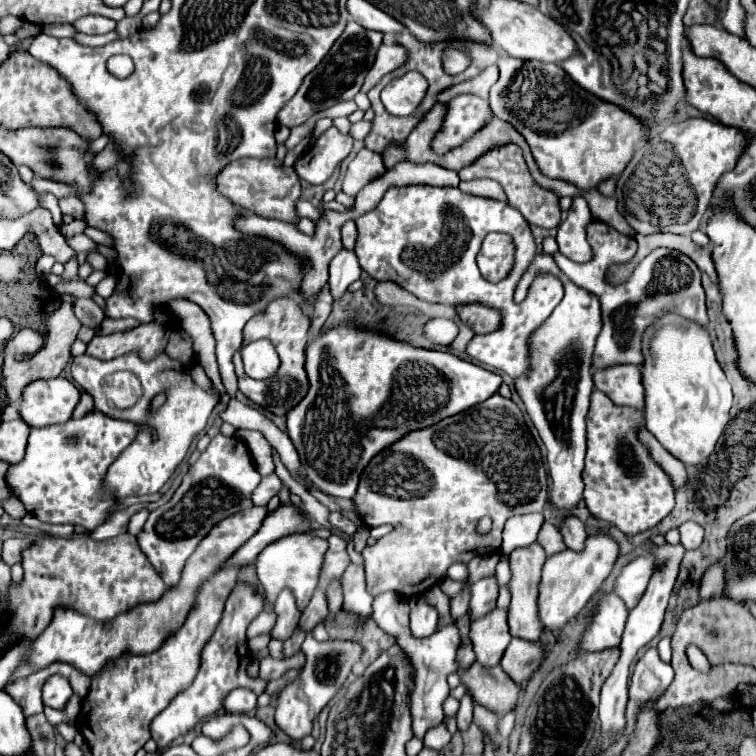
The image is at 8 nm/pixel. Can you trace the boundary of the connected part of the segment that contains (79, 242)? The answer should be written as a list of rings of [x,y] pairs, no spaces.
[[[76,234],[76,236],[72,236],[72,238],[66,238],[66,240],[68,240],[68,242],[70,242],[70,246],[72,246],[72,248],[76,248],[78,252],[92,250],[92,246],[94,246],[92,238],[88,238],[86,234]]]

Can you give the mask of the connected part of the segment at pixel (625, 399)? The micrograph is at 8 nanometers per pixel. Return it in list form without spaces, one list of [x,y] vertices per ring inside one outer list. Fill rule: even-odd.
[[[612,366],[594,374],[594,386],[614,404],[644,410],[644,386],[638,366]]]

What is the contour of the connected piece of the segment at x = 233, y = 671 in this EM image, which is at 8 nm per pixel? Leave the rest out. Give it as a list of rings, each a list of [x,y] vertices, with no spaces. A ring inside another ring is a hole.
[[[240,582],[232,590],[232,594],[228,596],[226,606],[224,606],[222,622],[218,624],[214,636],[210,638],[208,646],[202,652],[202,664],[196,674],[196,680],[192,682],[192,686],[188,690],[184,690],[180,696],[176,696],[170,702],[170,706],[166,710],[162,710],[150,724],[152,740],[156,740],[158,748],[166,748],[174,738],[192,730],[200,720],[214,716],[222,708],[222,698],[230,690],[242,686],[242,688],[250,688],[252,692],[256,692],[256,696],[260,696],[266,690],[266,684],[268,684],[266,680],[262,680],[262,678],[252,680],[246,676],[246,666],[252,660],[248,646],[246,646],[246,628],[262,610],[264,610],[264,596],[258,594],[256,588]]]

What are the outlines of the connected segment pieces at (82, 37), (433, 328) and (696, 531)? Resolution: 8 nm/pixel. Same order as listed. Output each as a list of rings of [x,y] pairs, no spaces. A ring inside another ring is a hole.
[[[112,30],[108,34],[100,34],[100,36],[88,36],[88,34],[76,34],[74,36],[80,44],[86,44],[86,46],[102,46],[102,44],[108,44],[112,40],[118,38],[118,32]]]
[[[434,318],[424,324],[424,336],[436,344],[450,344],[458,334],[458,326],[444,318]]]
[[[684,522],[680,528],[680,540],[682,540],[682,546],[686,550],[696,550],[700,544],[702,544],[702,538],[704,538],[704,528],[696,522]]]

